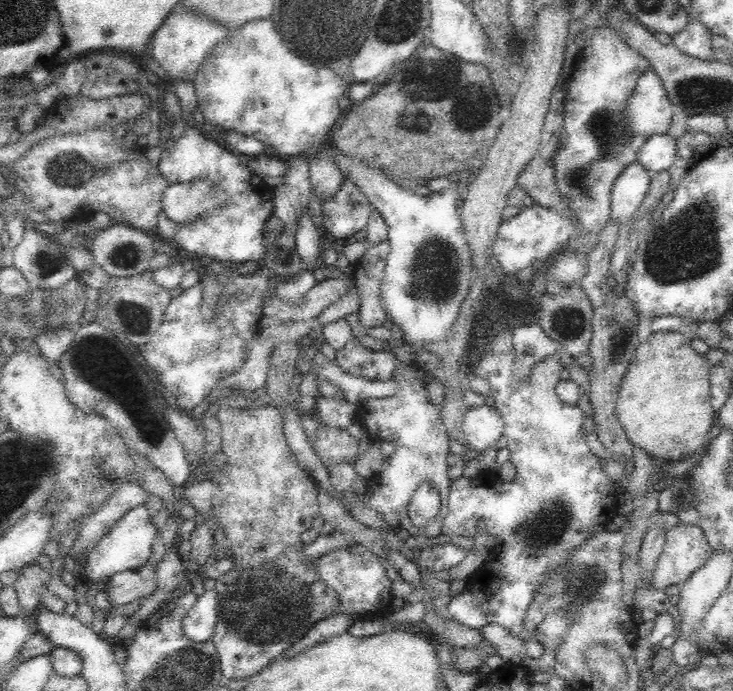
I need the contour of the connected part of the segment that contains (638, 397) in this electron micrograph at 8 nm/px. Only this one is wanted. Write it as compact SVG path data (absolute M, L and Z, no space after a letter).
M654 332L641 341L632 362L621 380L616 399L616 419L624 429L633 447L641 449L653 458L677 463L692 455L701 446L708 446L705 438L716 423L717 415L711 405L709 368L706 355L699 354L690 345L692 334L683 332Z

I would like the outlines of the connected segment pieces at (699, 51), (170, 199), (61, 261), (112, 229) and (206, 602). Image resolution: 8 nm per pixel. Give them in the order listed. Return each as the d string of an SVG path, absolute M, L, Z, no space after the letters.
M690 19L686 28L672 36L671 42L682 54L693 59L712 62L715 60L714 49L711 43L713 34L700 22Z
M192 180L187 183L170 183L163 192L162 211L177 226L190 224L197 216L212 212L225 203L225 194L207 180Z
M30 224L27 225L22 240L13 250L13 267L19 270L35 288L42 290L58 290L70 280L78 278L78 273L67 259L65 247L58 244L48 234L37 232Z
M115 224L98 232L90 242L89 250L94 263L99 264L110 276L134 276L150 268L151 258L156 253L156 238L153 233L138 231L129 225Z
M215 589L205 590L196 599L181 622L182 630L192 642L211 640L218 612L218 596Z

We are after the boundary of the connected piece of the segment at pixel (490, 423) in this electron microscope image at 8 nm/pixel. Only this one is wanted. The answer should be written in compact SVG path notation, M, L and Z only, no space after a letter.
M484 403L477 408L470 407L462 426L468 451L482 453L490 447L495 447L503 436L504 424L505 420L495 406Z

